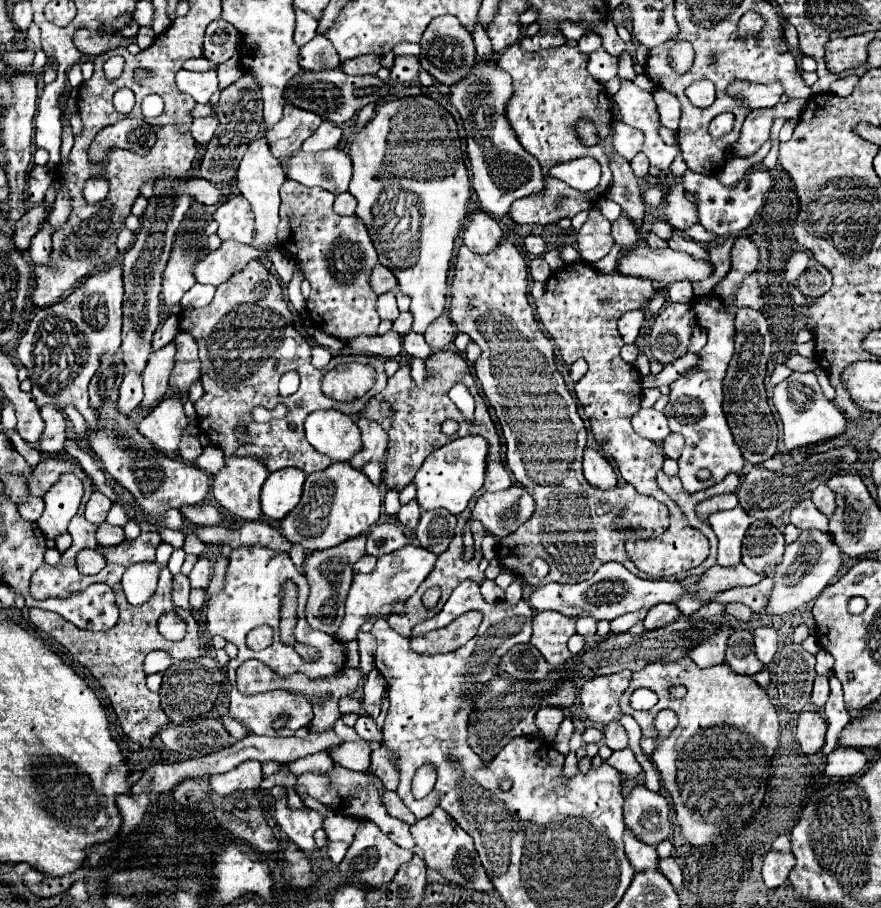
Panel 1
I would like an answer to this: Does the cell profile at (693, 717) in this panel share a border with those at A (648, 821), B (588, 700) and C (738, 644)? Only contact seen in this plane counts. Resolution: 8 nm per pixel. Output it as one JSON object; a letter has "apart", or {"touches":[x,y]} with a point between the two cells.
{"A":{"touches":[671,806]},"B":{"touches":[622,694]},"C":{"touches":[736,671]}}

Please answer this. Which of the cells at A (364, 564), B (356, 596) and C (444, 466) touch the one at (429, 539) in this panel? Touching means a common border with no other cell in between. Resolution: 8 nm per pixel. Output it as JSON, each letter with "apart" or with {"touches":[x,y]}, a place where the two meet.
{"A":"apart","B":{"touches":[428,550]},"C":{"touches":[443,509]}}

